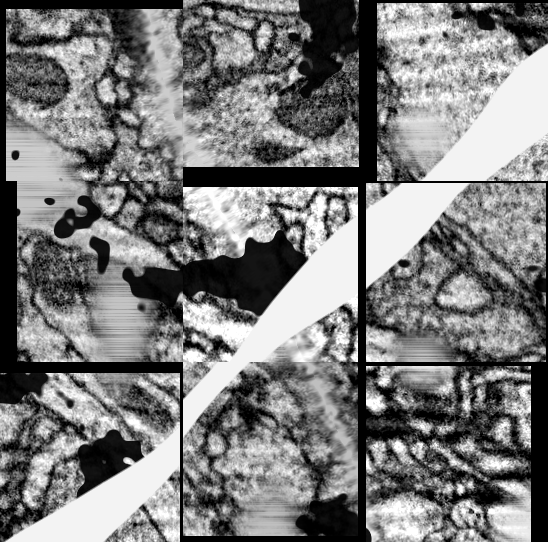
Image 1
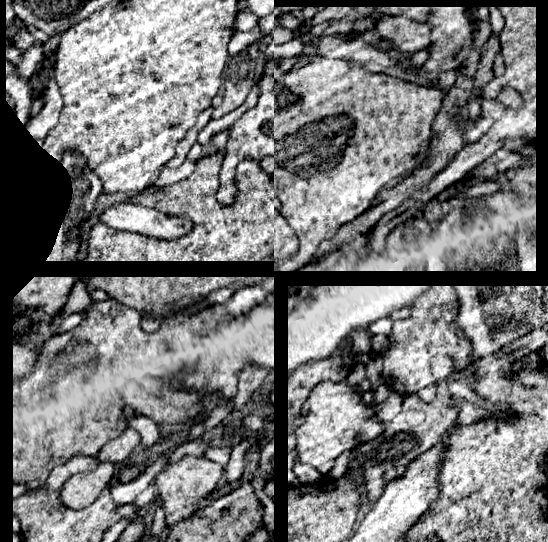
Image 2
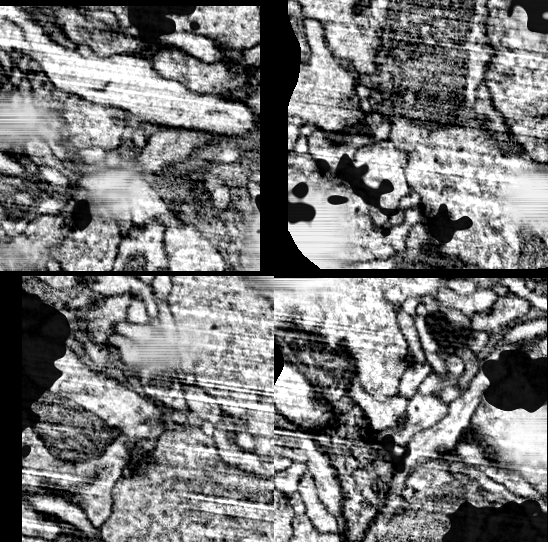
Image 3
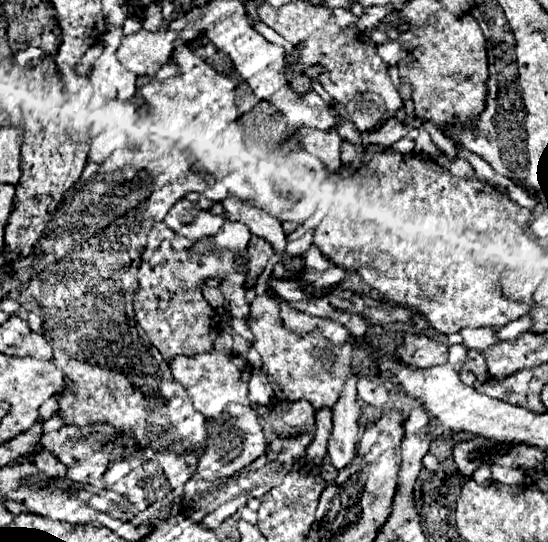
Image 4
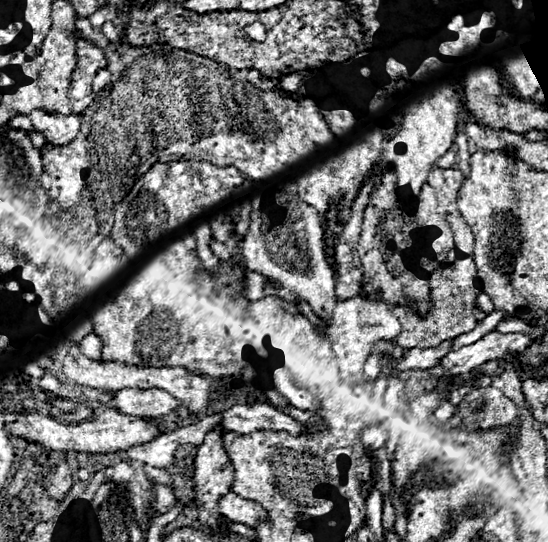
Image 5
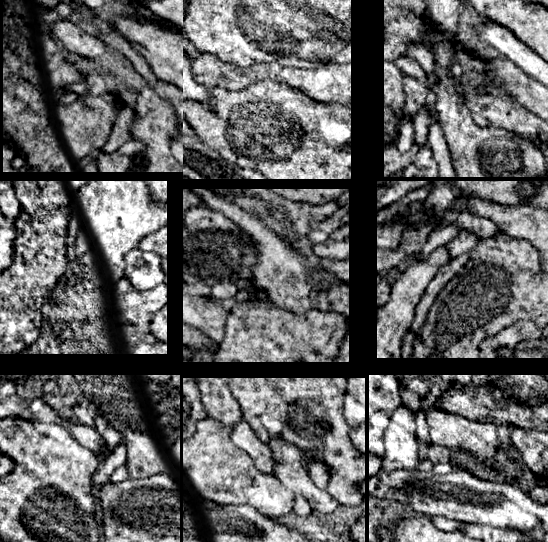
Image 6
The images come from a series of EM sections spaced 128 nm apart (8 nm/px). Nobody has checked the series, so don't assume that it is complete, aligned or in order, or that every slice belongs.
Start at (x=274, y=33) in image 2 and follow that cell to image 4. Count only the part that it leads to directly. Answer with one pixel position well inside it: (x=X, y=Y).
(x=392, y=53)

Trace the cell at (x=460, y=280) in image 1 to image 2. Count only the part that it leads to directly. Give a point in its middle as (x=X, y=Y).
(x=126, y=217)

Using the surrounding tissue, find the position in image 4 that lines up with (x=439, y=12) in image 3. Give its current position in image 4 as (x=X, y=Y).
(x=102, y=240)

